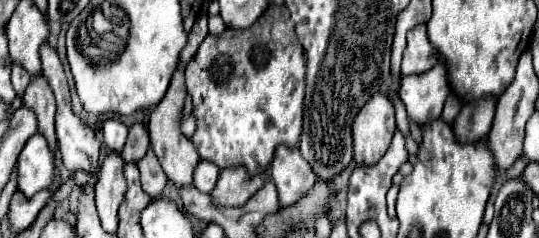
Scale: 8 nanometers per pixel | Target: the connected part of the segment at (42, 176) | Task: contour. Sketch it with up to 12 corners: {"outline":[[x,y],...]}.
{"outline":[[40,132],[26,142],[16,168],[22,194],[54,176],[54,154]]}

